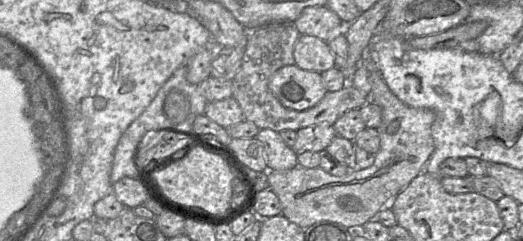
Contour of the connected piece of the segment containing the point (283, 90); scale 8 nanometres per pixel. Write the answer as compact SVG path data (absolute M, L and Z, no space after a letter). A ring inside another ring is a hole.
M286 65L270 78L268 87L286 107L303 111L315 106L327 93L321 73Z

